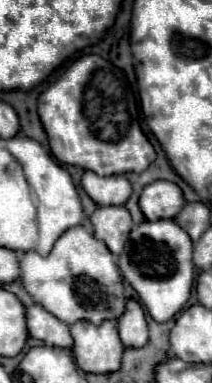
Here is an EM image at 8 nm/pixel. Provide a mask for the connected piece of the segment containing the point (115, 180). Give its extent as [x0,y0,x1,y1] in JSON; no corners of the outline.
[82,172,132,206]

